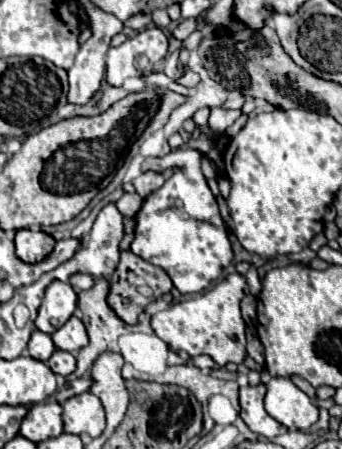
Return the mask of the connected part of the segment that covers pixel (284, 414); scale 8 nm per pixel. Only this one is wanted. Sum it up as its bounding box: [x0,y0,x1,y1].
[265,378,319,430]

